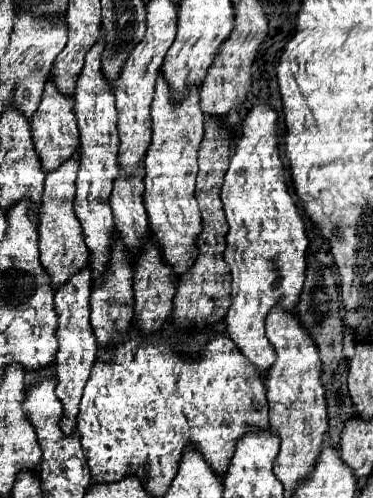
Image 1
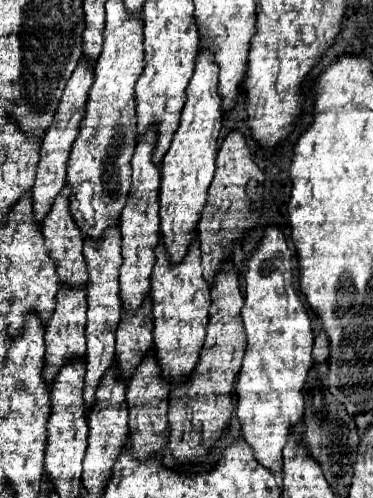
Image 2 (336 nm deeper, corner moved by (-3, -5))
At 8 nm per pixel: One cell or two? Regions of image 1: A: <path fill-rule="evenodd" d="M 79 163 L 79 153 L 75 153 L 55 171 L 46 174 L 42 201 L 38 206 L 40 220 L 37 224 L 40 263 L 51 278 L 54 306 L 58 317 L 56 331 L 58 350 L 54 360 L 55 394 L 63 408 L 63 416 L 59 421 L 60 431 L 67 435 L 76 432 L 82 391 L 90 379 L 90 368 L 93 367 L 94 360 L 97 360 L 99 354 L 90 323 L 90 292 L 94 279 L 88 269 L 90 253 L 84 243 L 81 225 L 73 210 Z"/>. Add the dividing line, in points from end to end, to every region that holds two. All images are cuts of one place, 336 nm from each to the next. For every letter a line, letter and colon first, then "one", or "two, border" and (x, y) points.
A: two, border (87, 268), (82, 267), (54, 290)

